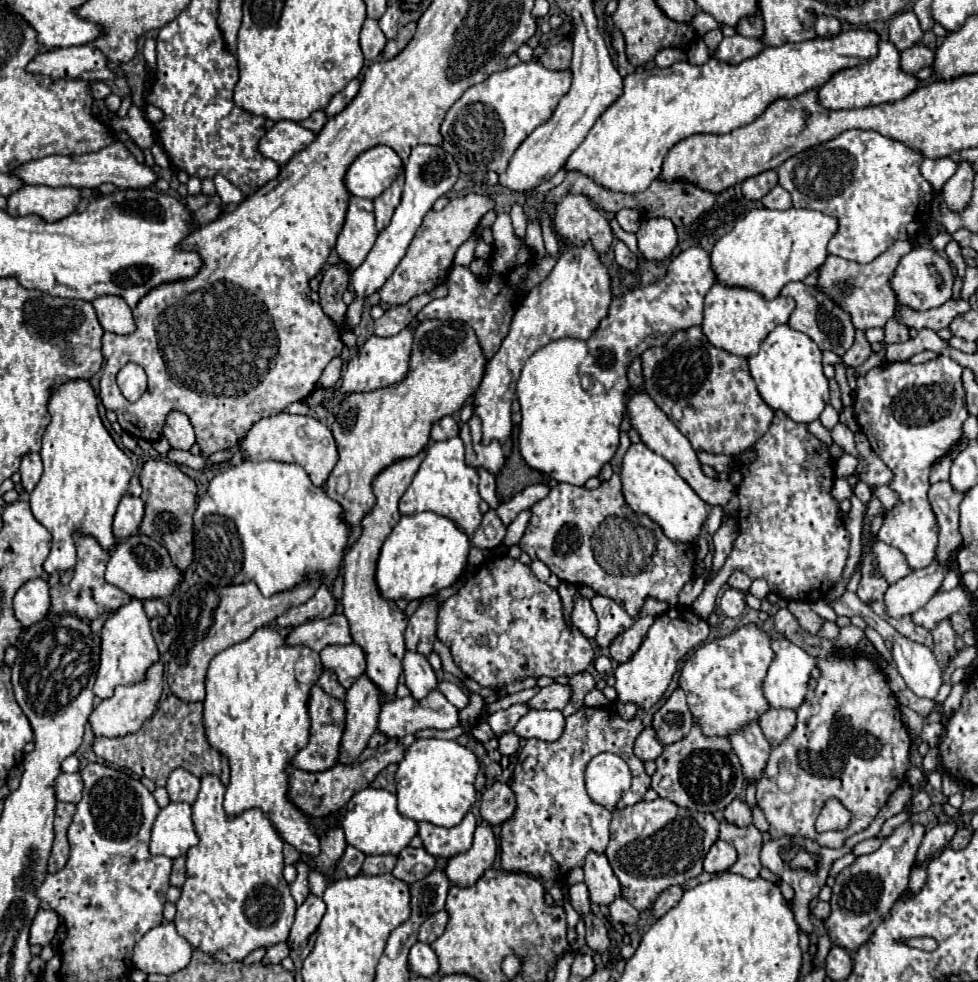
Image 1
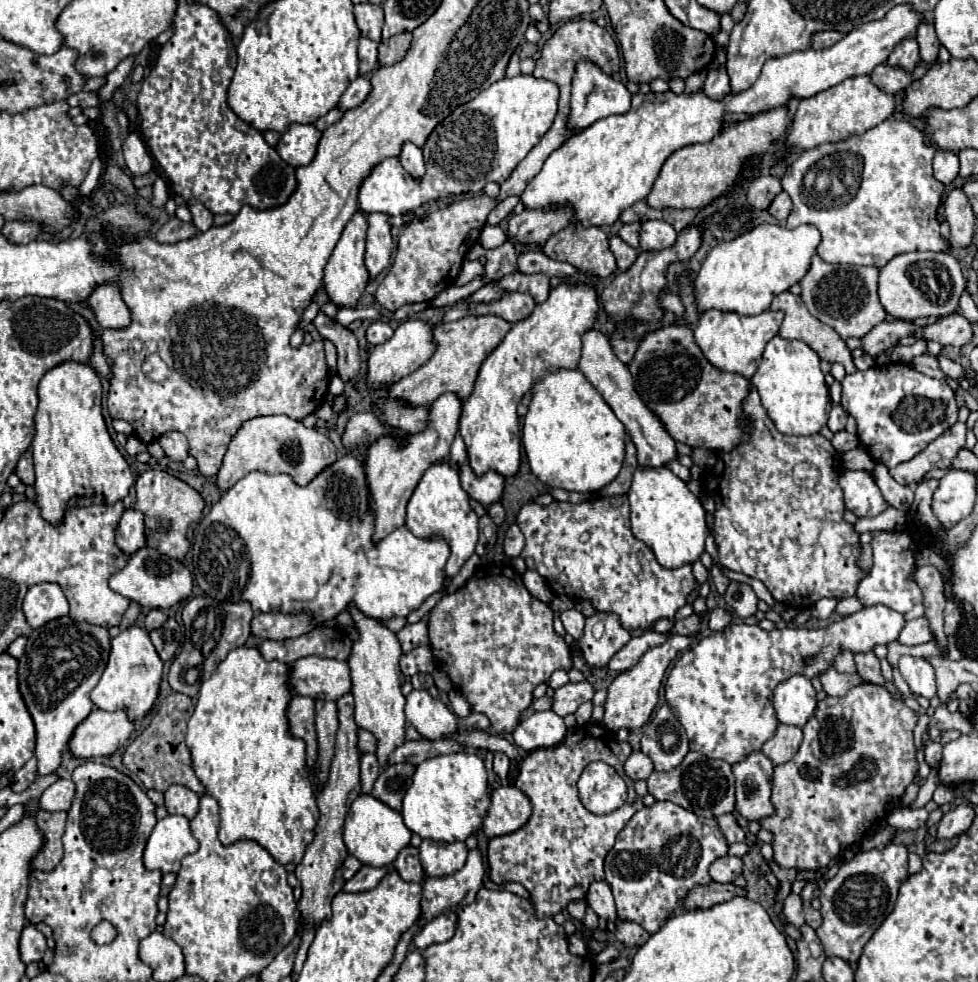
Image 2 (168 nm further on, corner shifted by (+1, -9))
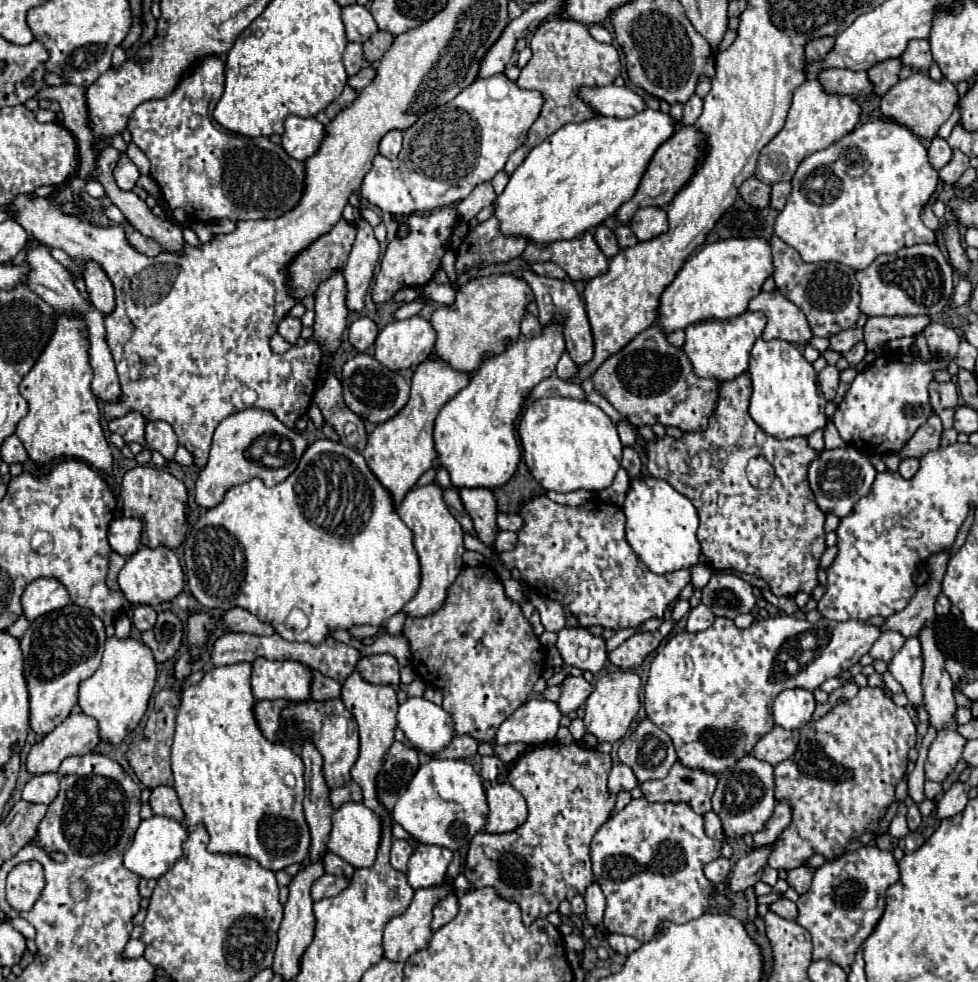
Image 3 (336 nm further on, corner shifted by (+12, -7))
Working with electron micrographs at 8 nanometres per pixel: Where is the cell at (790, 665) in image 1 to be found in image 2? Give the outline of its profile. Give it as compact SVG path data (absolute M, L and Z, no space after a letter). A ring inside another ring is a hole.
M803 673L791 675L773 691L773 707L779 723L803 727L813 715L815 705L815 689L811 685L811 679Z

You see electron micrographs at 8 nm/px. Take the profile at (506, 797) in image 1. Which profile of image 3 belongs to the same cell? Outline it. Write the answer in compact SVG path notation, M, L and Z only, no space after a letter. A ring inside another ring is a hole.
M500 783L494 785L486 791L488 797L488 823L484 827L486 833L508 833L518 829L526 817L528 817L528 809L526 809L526 801L524 797L508 783Z

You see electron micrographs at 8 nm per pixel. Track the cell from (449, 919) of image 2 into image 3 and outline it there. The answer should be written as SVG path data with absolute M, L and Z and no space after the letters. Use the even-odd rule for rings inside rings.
M450 893L448 897L440 899L434 907L434 919L432 919L432 929L438 931L442 925L446 925L448 921L452 921L458 913L458 897L456 893Z

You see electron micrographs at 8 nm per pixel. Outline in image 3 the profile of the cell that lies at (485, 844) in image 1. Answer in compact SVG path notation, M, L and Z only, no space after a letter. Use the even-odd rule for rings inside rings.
M442 883L438 887L428 887L428 889L418 889L408 911L400 917L394 917L388 921L386 929L384 929L384 939L382 939L382 949L384 949L384 957L388 961L398 961L398 963L406 963L408 957L412 953L418 953L420 949L426 949L428 947L428 941L432 939L432 929L430 929L430 923L432 923L432 907L442 899L446 897L448 893L452 893L452 883Z

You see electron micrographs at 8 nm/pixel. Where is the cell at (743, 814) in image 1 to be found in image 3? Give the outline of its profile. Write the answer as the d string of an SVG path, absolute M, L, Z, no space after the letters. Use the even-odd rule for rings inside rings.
M708 811L708 813L704 815L704 829L706 829L708 837L712 837L712 839L718 839L718 841L724 841L724 839L726 839L724 833L722 833L720 819L718 819L716 813L712 813L712 811Z

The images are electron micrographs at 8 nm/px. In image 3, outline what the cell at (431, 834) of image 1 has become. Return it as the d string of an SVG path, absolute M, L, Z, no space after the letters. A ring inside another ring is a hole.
M418 843L408 861L408 873L406 873L408 883L412 885L414 891L440 885L444 881L450 861L452 861L450 849Z

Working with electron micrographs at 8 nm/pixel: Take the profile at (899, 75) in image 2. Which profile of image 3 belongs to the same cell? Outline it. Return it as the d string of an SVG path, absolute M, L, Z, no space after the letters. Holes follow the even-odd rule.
M824 69L824 73L818 73L820 85L828 89L828 93L840 93L840 95L852 95L856 101L862 101L872 91L872 85L868 81L866 71L850 71L850 69Z

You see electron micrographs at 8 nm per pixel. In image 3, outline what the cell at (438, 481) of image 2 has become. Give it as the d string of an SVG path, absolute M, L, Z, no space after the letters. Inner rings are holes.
M430 483L426 487L406 493L404 501L398 507L398 513L400 513L400 519L414 531L414 547L418 551L420 565L422 565L420 589L418 589L416 597L402 607L402 613L406 613L408 617L426 617L426 615L436 613L444 605L448 587L458 577L460 569L464 567L464 563L462 563L464 531L462 531L460 523L450 515L446 503L442 501L440 485L436 485L436 483Z

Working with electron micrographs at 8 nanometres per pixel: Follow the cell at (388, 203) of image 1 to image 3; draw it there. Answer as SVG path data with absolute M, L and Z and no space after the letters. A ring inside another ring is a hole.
M364 219L356 221L356 241L350 251L348 263L344 267L344 279L346 279L346 309L360 313L364 309L364 299L380 257L380 245L374 237L374 231L370 223Z

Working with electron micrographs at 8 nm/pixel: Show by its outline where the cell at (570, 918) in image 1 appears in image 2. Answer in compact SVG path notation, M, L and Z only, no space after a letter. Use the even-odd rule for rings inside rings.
M569 935L569 951L573 955L581 955L586 957L588 955L588 947L585 941L581 937L575 937L575 935Z

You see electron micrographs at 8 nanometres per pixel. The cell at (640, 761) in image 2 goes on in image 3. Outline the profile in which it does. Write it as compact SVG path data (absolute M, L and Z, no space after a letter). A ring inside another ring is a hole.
M614 765L608 777L608 791L610 793L618 793L618 791L632 791L638 785L632 769L628 769L628 765Z

